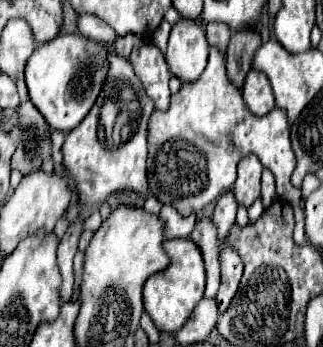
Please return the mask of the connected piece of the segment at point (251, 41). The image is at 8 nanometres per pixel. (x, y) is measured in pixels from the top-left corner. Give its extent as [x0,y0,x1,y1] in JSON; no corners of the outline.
[227,28,261,88]

